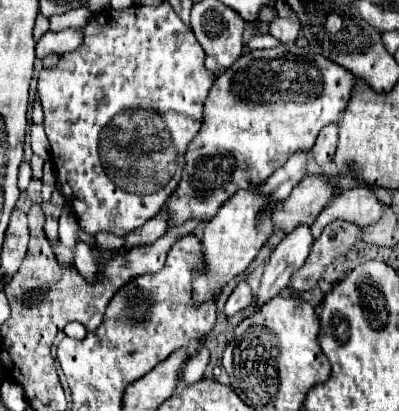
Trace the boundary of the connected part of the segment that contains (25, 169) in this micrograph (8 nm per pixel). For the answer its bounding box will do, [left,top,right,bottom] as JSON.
[18,161,32,191]

